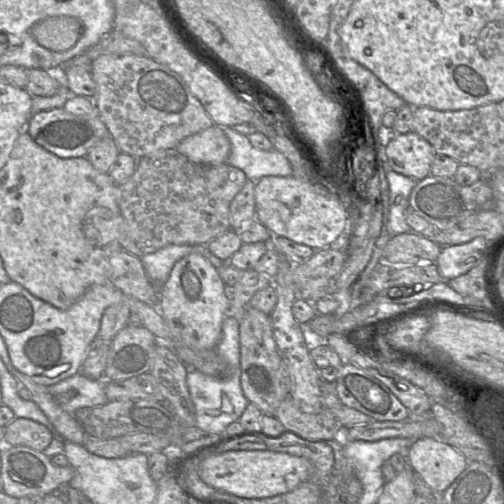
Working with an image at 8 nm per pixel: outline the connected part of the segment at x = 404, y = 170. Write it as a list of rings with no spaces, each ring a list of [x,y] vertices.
[[[416,132],[396,134],[385,146],[388,166],[397,173],[420,181],[430,175],[436,155],[432,145]]]

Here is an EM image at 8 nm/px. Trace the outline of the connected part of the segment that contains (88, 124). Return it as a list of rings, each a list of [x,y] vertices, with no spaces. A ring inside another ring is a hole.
[[[63,108],[32,114],[25,130],[38,145],[60,158],[86,157],[94,145],[109,136],[105,124],[98,116],[76,116]]]

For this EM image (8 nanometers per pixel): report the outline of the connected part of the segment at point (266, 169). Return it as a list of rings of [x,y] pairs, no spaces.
[[[251,124],[222,128],[230,142],[230,154],[226,163],[242,170],[255,185],[267,176],[293,175],[292,166],[282,153],[276,149],[264,151],[252,146],[248,136],[256,130]]]

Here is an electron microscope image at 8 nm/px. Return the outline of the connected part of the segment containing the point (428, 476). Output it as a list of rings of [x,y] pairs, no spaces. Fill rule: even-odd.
[[[421,437],[406,451],[408,465],[430,488],[443,493],[468,465],[466,457],[439,438]]]

